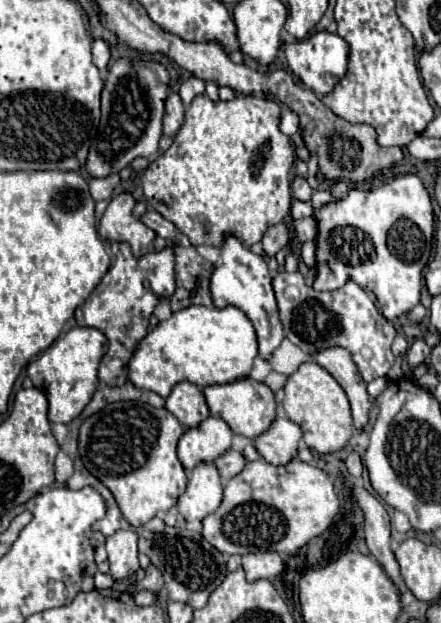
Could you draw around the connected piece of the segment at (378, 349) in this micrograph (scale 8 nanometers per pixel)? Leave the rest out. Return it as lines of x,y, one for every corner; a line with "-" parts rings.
281,271
277,273
277,277
273,277
273,291
277,297
279,317
285,329
285,337
293,345
297,345
307,355
307,359
313,359
317,351
329,347
343,347
351,353
351,359
357,365
365,383
371,383
373,379
385,377
389,373
389,369
395,363
395,357
391,353
391,343
397,331
379,313
375,303
359,285
347,281
337,291
323,293
323,291
315,291
313,287
307,287
299,271
297,273

